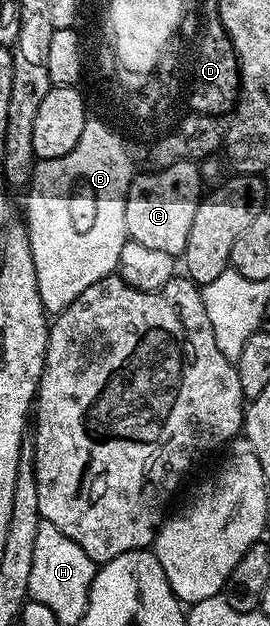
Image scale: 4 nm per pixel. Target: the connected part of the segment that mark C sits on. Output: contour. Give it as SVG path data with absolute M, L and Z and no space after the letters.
M181 159L166 168L150 169L147 175L135 174L130 181L124 205L124 221L127 236L133 242L145 245L147 249L156 249L163 253L181 256L184 245L188 245L188 232L192 229L192 220L196 217L198 204L204 198L202 191L202 175L198 172L199 164L192 159Z

